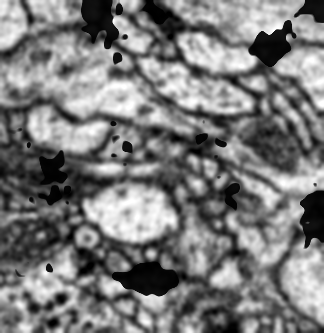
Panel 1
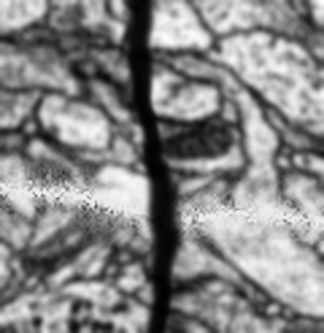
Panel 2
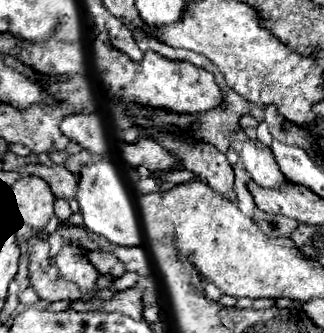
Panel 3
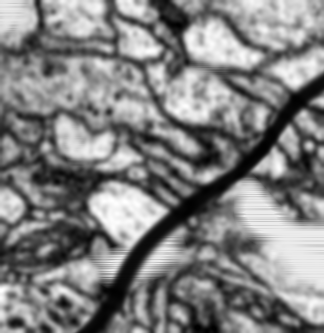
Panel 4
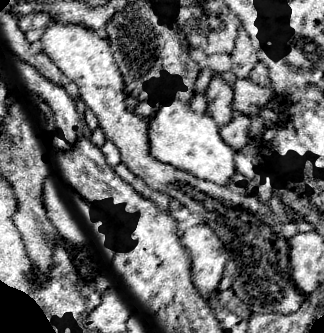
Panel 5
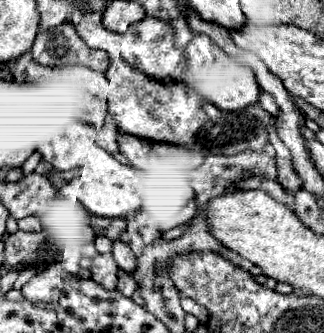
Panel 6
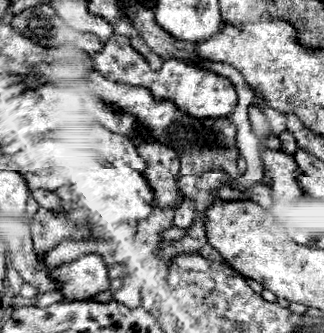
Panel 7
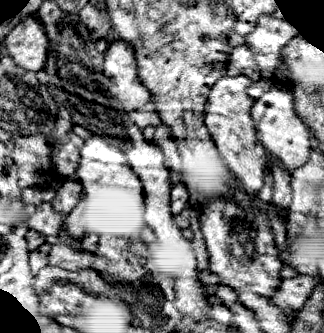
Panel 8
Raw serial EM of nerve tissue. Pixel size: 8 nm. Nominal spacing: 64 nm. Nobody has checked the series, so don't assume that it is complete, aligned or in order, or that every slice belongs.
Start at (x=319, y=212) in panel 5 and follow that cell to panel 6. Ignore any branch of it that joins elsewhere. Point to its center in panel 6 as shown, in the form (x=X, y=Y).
(x=26, y=251)

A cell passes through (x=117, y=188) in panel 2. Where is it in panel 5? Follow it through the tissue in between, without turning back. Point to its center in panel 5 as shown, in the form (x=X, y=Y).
(x=184, y=139)

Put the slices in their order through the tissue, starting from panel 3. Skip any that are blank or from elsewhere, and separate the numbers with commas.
3, 7, 6, 2, 4, 1, 8, 5

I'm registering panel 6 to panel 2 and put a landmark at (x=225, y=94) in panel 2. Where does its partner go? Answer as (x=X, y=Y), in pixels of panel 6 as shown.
(x=258, y=82)

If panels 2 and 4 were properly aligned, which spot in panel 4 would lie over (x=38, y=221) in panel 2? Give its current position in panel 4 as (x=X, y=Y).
(x=23, y=226)

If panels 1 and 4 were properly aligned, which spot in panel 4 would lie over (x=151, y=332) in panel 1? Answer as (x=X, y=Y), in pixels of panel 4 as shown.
(x=135, y=318)

